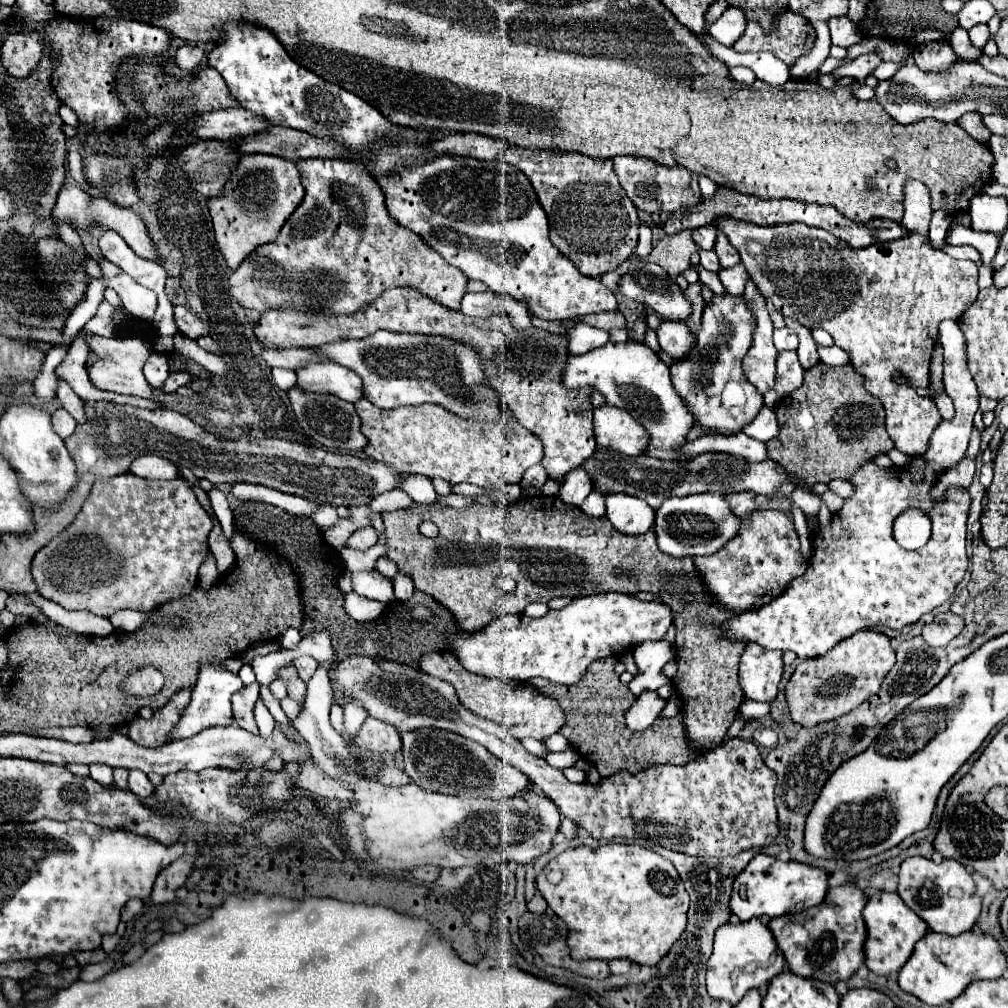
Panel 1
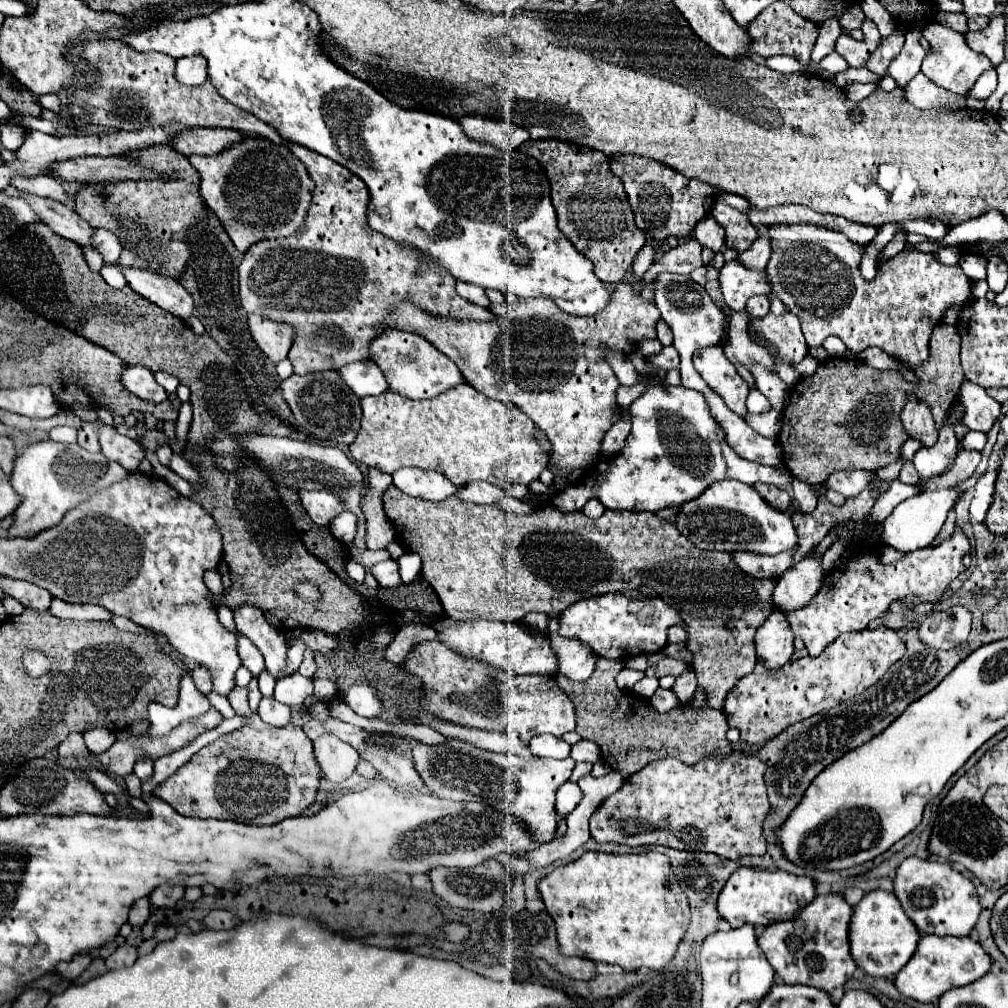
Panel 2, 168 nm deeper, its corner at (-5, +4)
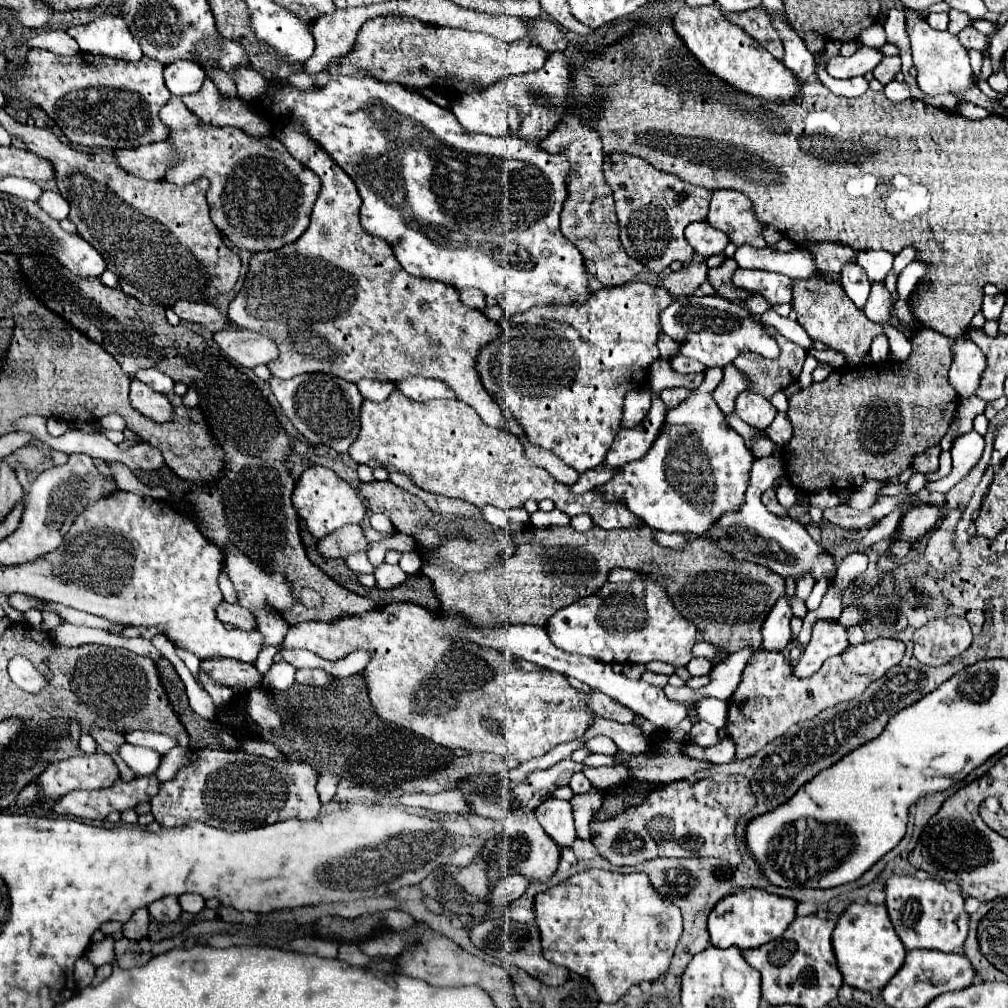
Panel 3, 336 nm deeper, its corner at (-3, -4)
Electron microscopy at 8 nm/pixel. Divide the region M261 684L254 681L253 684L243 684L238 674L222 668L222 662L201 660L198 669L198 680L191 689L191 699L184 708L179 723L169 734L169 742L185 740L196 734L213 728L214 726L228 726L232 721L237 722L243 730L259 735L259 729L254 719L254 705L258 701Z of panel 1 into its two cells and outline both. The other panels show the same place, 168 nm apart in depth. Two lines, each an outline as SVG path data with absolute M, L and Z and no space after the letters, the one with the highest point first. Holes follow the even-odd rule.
M201 660L198 669L198 680L191 689L190 703L184 708L179 723L176 723L176 726L169 734L169 742L192 738L192 736L196 736L196 734L207 728L232 724L234 718L231 699L243 686L245 684L243 684L238 674L222 668L221 661Z
M254 681L253 684L243 686L231 699L234 721L243 730L255 735L259 735L259 729L253 710L258 701L260 687L261 684Z

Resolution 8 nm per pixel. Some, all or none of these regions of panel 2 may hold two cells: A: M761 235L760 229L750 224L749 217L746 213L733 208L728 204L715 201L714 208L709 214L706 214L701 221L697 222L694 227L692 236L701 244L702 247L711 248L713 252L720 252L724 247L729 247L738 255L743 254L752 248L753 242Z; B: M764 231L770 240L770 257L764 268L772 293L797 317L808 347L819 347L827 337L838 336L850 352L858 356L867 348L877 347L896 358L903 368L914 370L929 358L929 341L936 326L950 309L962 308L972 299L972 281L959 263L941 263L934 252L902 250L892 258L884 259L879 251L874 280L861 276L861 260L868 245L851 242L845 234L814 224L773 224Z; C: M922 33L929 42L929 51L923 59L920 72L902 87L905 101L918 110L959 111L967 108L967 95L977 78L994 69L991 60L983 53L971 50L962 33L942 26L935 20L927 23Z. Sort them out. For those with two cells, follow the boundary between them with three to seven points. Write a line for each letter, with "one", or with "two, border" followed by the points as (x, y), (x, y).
A: two, border (709, 213), (724, 230), (724, 243), (726, 246)
B: one
C: two, border (920, 71), (938, 85), (955, 93), (966, 95)

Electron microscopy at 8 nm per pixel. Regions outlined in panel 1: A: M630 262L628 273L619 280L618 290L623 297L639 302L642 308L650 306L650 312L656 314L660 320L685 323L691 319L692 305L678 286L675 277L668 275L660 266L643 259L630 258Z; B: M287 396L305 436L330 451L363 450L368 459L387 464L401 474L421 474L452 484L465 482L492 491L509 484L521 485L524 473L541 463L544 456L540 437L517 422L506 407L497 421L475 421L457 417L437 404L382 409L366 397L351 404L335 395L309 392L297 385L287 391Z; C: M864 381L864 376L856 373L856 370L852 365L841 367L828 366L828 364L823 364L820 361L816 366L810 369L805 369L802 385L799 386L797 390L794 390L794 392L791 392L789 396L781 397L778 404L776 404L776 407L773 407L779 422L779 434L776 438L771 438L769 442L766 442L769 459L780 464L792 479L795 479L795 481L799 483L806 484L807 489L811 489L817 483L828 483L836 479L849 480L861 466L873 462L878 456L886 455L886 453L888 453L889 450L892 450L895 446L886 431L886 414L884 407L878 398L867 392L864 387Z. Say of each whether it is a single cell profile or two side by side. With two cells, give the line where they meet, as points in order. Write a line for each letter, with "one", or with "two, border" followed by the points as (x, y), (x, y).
A: one
B: two, border (354, 404), (355, 412), (360, 420), (360, 431), (366, 440), (364, 450)
C: one

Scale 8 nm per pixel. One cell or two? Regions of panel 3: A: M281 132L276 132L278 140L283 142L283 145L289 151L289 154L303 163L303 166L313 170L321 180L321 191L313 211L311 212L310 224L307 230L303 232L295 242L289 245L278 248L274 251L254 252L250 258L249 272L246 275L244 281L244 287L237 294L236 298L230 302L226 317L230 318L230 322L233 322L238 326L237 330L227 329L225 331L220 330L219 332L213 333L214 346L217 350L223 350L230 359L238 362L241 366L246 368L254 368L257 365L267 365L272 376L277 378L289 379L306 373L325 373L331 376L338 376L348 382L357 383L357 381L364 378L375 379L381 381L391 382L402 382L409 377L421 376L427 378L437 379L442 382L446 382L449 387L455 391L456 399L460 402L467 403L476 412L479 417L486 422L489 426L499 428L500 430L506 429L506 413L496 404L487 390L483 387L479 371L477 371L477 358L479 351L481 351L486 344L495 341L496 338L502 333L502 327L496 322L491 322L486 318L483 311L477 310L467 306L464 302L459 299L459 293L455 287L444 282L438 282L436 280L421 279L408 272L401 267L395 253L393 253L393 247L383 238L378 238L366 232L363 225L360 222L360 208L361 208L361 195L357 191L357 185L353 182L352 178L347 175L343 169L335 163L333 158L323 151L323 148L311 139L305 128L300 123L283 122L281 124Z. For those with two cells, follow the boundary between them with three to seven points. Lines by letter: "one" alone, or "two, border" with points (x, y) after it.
A: two, border (238, 329), (241, 327), (252, 329), (268, 337), (275, 344), (277, 356), (267, 365)

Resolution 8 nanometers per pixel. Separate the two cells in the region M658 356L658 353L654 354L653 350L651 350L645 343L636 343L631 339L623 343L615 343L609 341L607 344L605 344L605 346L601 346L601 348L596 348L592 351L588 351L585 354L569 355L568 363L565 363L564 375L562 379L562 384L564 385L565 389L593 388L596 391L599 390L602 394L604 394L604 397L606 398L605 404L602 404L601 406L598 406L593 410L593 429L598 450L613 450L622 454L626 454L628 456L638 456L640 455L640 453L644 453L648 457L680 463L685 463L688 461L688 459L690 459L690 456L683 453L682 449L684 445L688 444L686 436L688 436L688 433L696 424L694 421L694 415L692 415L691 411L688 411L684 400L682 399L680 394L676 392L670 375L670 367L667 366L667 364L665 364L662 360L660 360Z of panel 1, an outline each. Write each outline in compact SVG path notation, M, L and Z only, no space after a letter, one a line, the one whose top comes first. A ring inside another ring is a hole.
M631 339L623 343L609 341L605 346L585 354L569 355L562 384L565 389L599 390L608 405L627 410L631 419L648 431L649 441L644 454L660 460L685 463L690 456L683 453L682 449L688 444L686 436L696 424L694 415L676 392L670 367L658 356L645 343L636 343Z
M607 403L593 410L593 429L598 450L638 456L649 441L648 431L633 421L627 410Z

